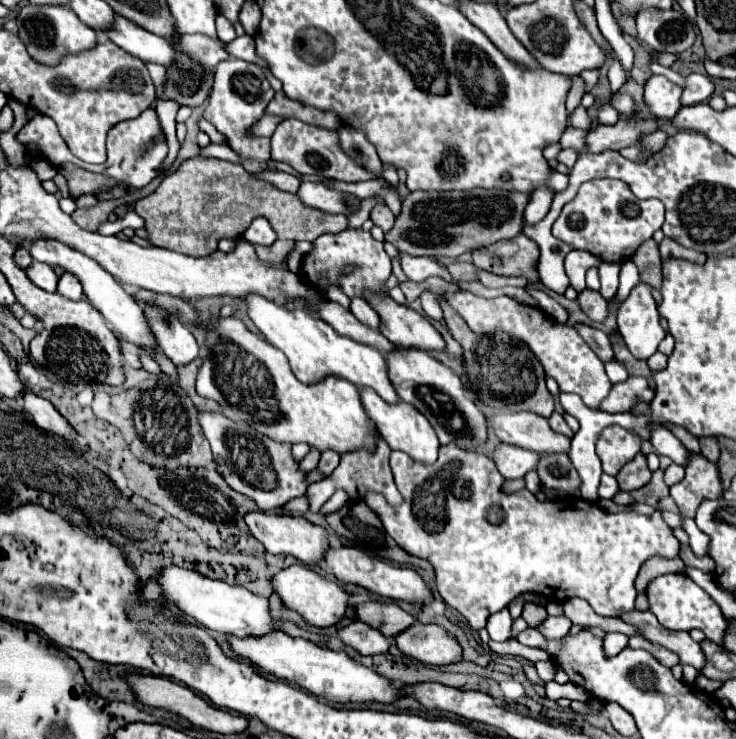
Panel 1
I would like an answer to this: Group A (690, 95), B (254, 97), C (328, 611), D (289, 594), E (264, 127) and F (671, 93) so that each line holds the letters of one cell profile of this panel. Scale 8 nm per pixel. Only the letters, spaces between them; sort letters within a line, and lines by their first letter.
A
B
C D
E
F

